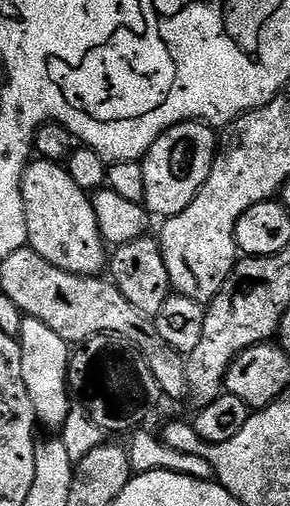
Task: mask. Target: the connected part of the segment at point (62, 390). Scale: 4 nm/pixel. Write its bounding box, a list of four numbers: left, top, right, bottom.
[17,316,72,430]

